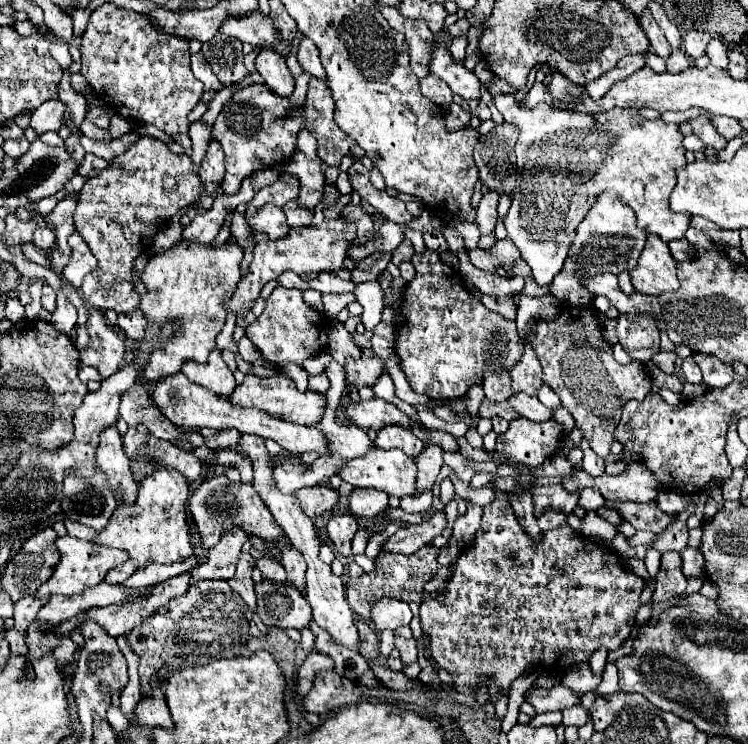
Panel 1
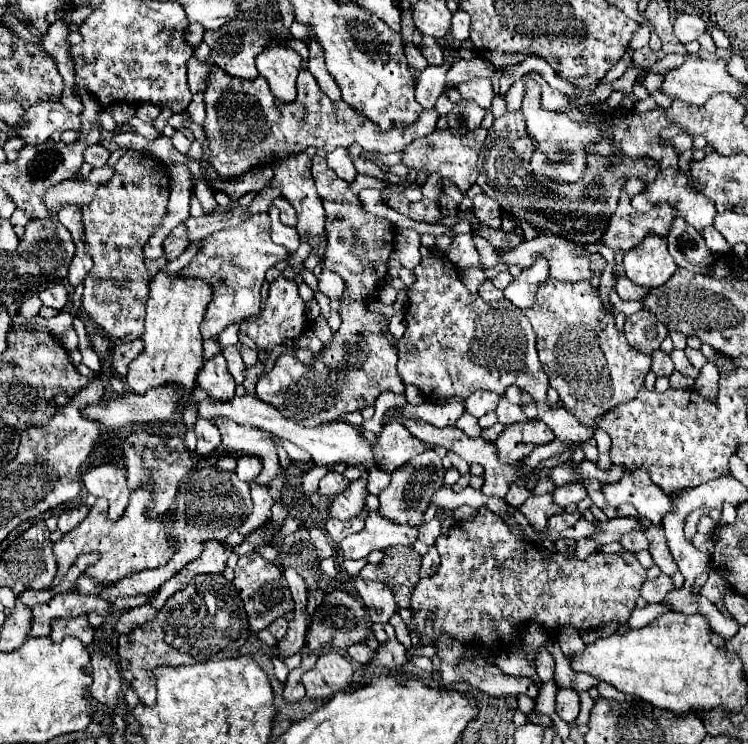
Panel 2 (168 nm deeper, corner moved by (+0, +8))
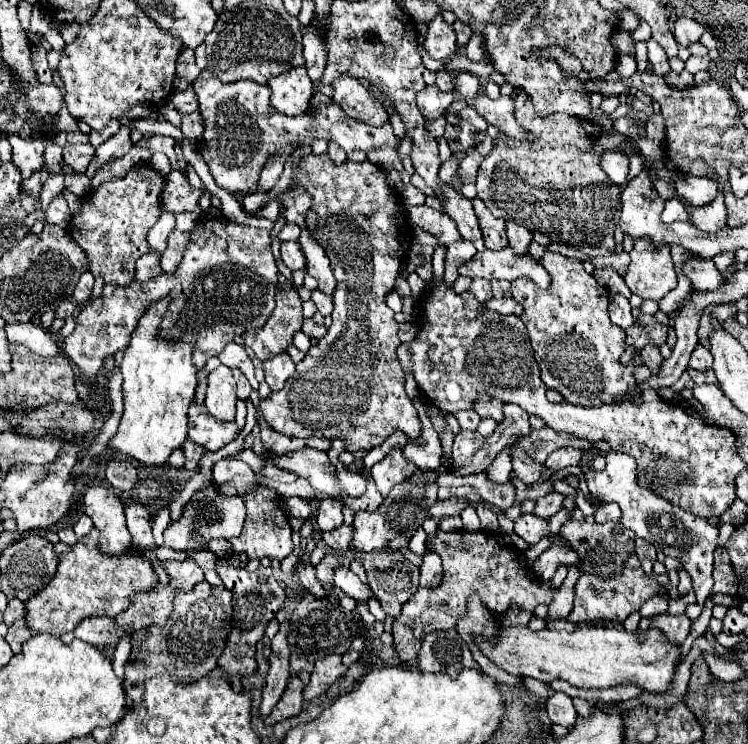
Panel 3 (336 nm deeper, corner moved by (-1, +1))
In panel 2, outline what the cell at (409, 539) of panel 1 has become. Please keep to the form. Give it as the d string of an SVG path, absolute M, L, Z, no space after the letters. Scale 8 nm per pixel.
M378 496L366 498L368 510L365 528L357 534L351 534L339 544L343 558L367 558L373 550L387 550L391 546L413 546L419 538L419 528L409 524L395 524L383 516L379 516Z

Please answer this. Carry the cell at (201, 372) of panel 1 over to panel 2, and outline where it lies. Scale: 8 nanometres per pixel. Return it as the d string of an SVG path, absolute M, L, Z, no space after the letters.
M217 354L205 362L197 374L197 384L207 390L209 396L219 400L231 400L231 396L235 396L235 380L227 370L223 354Z

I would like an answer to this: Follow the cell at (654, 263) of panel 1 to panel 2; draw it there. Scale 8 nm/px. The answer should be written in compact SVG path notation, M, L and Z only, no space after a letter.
M657 234L647 236L635 250L627 252L623 256L623 266L625 276L631 282L647 288L659 288L673 276L677 268L667 252L667 238Z

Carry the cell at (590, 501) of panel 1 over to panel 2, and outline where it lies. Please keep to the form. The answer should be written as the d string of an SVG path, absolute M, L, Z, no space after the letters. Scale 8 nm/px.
M571 482L571 484L565 484L565 486L561 486L561 488L555 488L555 492L553 492L553 500L555 500L555 504L559 504L559 506L567 506L567 504L577 504L577 502L581 502L583 498L587 496L587 488L583 486L583 484L579 484L579 482Z

